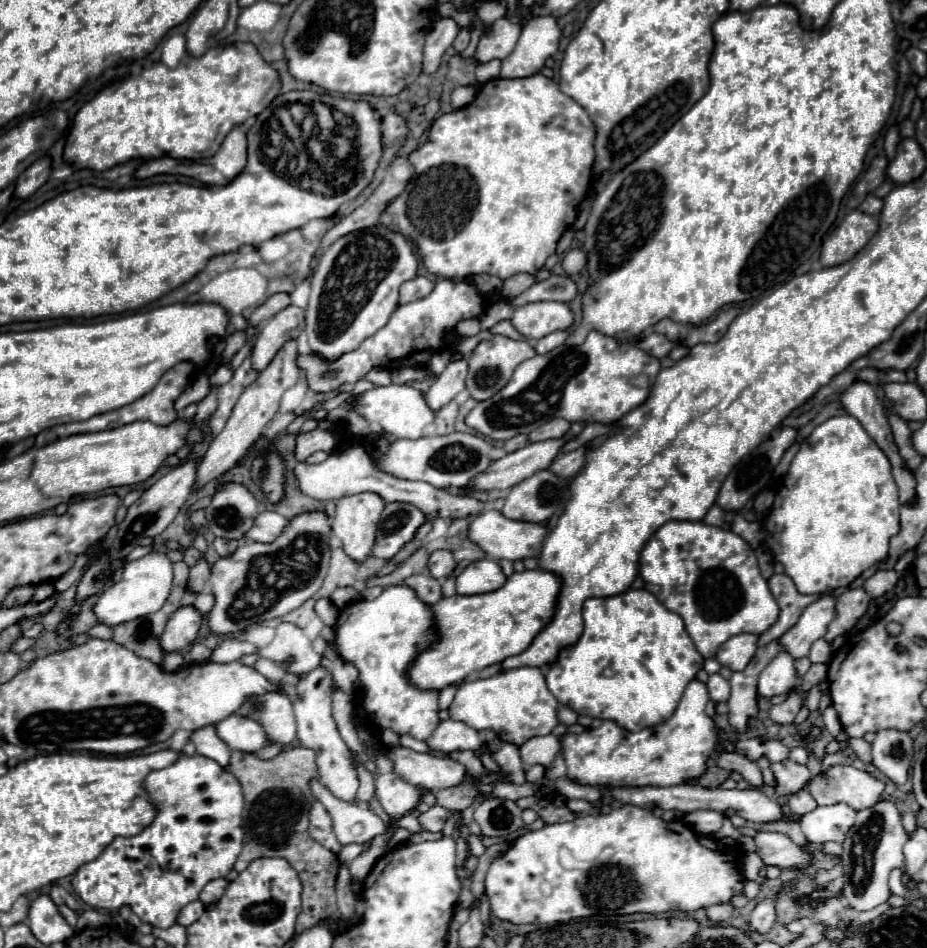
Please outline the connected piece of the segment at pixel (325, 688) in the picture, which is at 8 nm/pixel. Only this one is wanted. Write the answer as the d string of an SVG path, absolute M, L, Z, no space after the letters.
M316 668L308 674L300 674L300 684L294 688L298 700L294 702L294 714L298 722L298 742L304 748L310 748L316 752L316 768L320 782L342 802L356 802L356 792L360 786L356 762L346 746L346 742L340 738L336 722L332 718L332 674L326 668Z

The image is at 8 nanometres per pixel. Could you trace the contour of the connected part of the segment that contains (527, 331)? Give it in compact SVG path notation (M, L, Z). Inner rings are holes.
M534 302L518 306L510 322L524 338L540 340L556 330L568 330L574 314L564 302Z

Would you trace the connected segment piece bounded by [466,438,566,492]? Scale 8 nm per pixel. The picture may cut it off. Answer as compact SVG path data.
M566 438L544 440L544 442L528 444L526 448L520 448L516 452L510 452L504 458L490 464L490 468L486 468L482 476L474 476L474 488L466 488L466 490L468 492L472 490L484 490L484 492L508 490L516 486L518 482L530 478L538 470L548 468L550 462L558 456L564 442Z

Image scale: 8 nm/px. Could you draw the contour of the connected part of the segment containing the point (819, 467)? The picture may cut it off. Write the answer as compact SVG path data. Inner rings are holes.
M834 416L816 426L794 456L784 478L784 488L780 488L766 518L766 544L776 562L786 568L786 574L794 580L798 592L818 594L834 590L848 586L864 570L886 558L890 538L900 530L898 510L898 486L884 452L854 416Z

